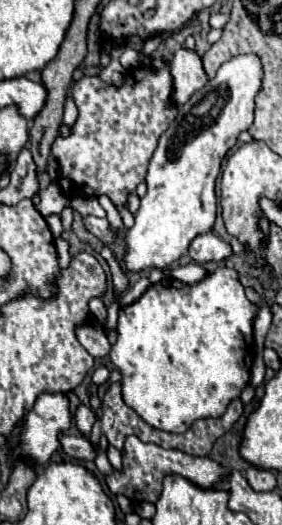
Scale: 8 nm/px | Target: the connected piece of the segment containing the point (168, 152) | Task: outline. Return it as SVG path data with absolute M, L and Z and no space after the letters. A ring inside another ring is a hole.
M241 54L233 56L217 70L215 78L207 80L207 84L197 90L181 108L175 118L173 128L167 128L159 144L149 160L147 168L147 194L141 198L141 206L135 214L135 226L125 232L127 238L127 254L125 254L125 270L143 270L143 268L159 268L169 274L173 262L177 262L189 248L191 240L197 234L209 232L215 224L217 198L215 198L215 180L221 172L221 162L229 148L235 146L237 136L253 124L255 116L255 96L263 86L263 66L257 54Z

